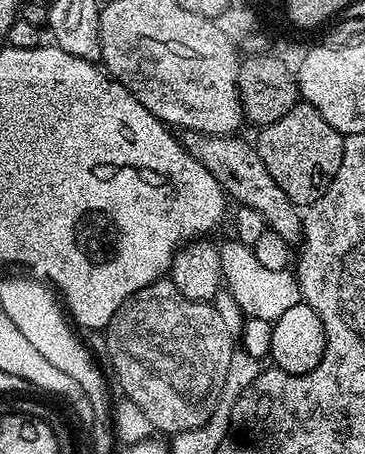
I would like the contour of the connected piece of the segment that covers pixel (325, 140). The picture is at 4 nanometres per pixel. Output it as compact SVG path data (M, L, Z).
M297 102L290 111L283 113L283 117L279 117L279 121L260 128L256 134L255 146L263 165L267 165L267 173L275 177L275 185L279 185L279 189L283 189L283 193L287 193L289 200L296 203L298 208L305 209L309 204L319 201L331 181L335 181L339 165L343 165L345 136L339 134L331 125L327 125L327 121L323 121L323 113L319 113L319 109L315 109L310 103Z

